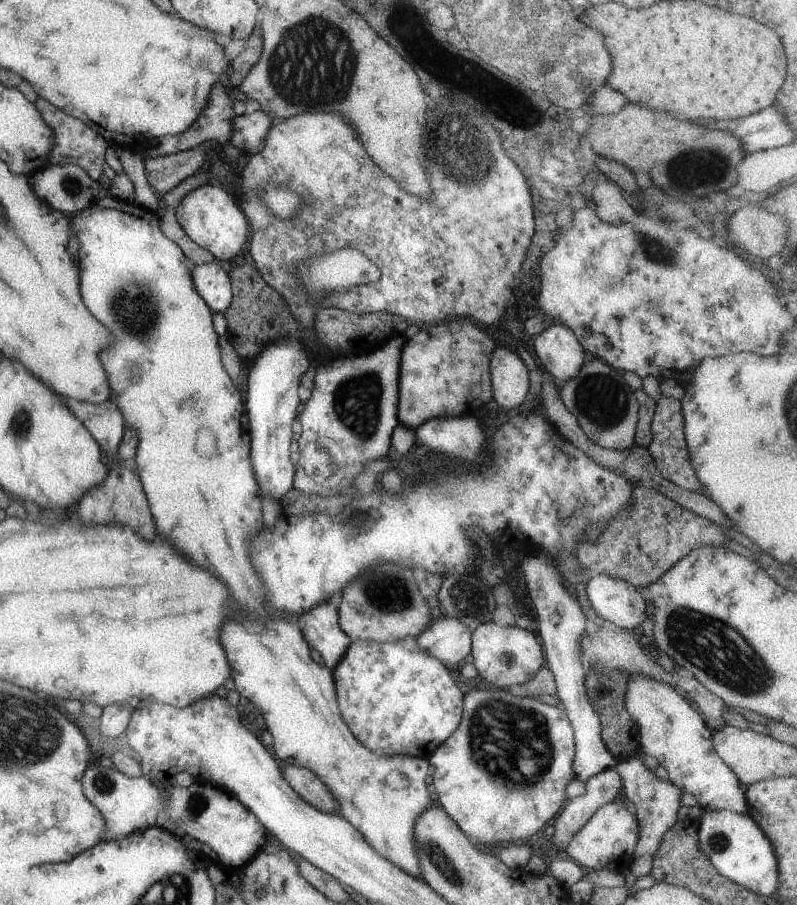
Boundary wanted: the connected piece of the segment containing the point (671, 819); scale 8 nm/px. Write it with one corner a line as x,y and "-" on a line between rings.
641,758
619,761
614,768
617,770
619,778
621,778
623,794
635,806
634,818
637,822
637,844
635,844
632,861
628,868
635,877
645,876
651,871
653,854
659,848
661,836
676,823
677,811
682,806
680,803
682,792
677,786
673,786
670,781
656,778
643,766

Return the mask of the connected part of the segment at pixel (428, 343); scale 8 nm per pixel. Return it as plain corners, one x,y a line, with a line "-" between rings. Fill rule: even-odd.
463,318
420,326
400,354
397,422
413,430
431,418
475,414
491,398
488,365
494,349
491,338

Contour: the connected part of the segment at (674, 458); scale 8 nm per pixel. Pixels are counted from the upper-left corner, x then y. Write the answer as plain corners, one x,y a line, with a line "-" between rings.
661,397
655,406
653,420
651,420
651,442
646,450
655,464
655,468
667,482
671,482
677,488
683,488
687,492
701,494
703,486
699,478
695,475
695,470
691,466
689,452
685,448
685,436
683,436
683,418
681,418
681,408
675,398

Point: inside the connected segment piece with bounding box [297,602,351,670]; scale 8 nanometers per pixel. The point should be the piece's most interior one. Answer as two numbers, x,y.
319,628

